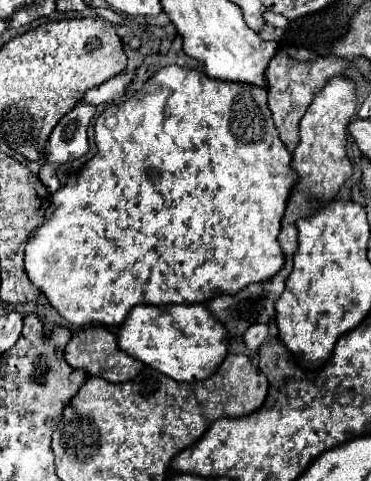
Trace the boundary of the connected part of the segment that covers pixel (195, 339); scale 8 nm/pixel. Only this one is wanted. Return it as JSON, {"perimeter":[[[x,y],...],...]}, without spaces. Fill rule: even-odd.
{"perimeter":[[[202,303],[136,305],[126,317],[124,325],[118,327],[116,339],[120,351],[176,381],[186,383],[210,377],[228,353],[228,333]]]}

